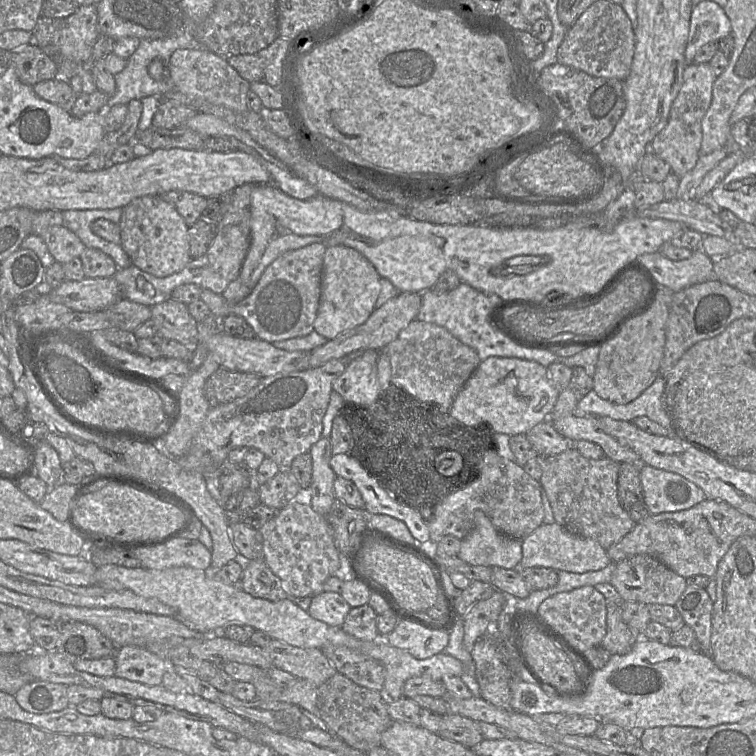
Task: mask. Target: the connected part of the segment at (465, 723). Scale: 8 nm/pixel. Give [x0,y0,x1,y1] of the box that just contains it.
[437,713,484,748]

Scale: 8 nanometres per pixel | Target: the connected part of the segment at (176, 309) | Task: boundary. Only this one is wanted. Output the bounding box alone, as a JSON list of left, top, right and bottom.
[151,299,198,346]

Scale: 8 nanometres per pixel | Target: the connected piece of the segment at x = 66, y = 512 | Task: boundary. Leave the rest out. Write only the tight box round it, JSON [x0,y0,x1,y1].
[39,482,79,522]

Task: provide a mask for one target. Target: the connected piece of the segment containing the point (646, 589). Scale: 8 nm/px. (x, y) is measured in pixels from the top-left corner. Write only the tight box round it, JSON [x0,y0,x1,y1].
[610,554,687,606]

